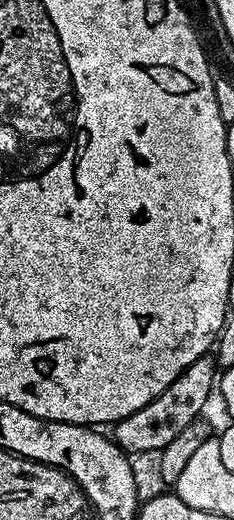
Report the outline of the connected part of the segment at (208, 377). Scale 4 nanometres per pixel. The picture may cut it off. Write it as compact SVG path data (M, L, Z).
M205 357L194 361L194 365L182 369L182 373L178 373L178 377L171 383L170 389L154 397L154 401L150 401L146 409L138 409L138 413L130 413L130 417L115 423L110 431L111 438L116 440L116 444L125 453L133 453L132 451L137 451L140 455L146 454L147 451L160 453L184 429L200 419L206 397L217 390L217 387L218 364L215 358Z

